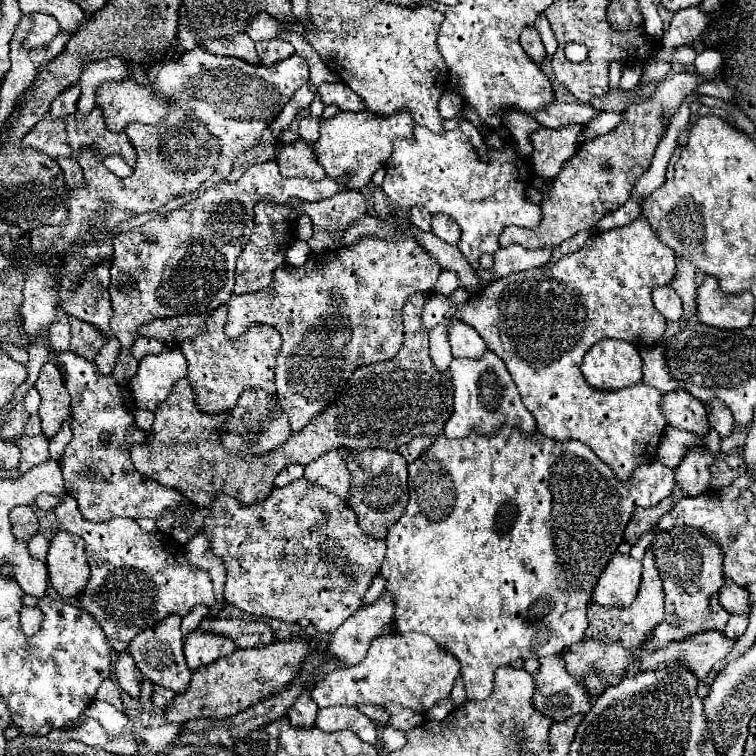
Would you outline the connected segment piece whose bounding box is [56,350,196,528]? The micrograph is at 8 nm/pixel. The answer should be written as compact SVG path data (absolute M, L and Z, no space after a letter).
M56 352L56 360L64 366L64 384L72 398L72 442L64 448L62 458L58 460L60 470L64 474L66 494L78 500L80 512L92 522L108 522L110 518L162 518L162 514L174 514L174 528L186 528L188 516L194 514L194 504L186 500L186 496L178 494L178 490L170 490L170 486L162 486L152 478L146 478L134 470L130 460L130 440L144 440L144 430L134 426L134 414L124 406L124 400L118 394L116 380L112 376L100 376L94 362L86 362L84 358L68 352Z

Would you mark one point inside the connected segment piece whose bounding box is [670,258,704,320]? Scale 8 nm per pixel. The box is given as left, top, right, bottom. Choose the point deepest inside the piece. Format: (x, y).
(687, 280)

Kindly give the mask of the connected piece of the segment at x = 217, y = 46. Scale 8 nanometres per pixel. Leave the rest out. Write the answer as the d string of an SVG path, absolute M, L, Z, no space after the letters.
M246 32L235 34L230 40L210 40L204 42L206 50L212 54L220 54L220 56L228 56L246 60L250 64L260 64L258 62L258 54L256 54L255 43L249 38Z

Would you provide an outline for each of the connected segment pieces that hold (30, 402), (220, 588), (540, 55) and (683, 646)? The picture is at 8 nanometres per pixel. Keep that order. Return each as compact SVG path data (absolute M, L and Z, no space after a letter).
M32 386L30 390L28 390L28 394L24 396L24 406L26 406L26 410L30 412L30 414L36 414L38 412L38 406L40 406L40 394L38 394L38 390Z
M196 534L190 542L184 546L184 554L190 564L206 570L212 578L214 596L218 602L224 602L224 582L226 582L226 568L224 564L210 552L210 542L206 534Z
M526 26L526 30L522 30L522 34L520 34L520 44L522 44L522 48L534 58L534 62L540 64L540 62L546 58L546 50L544 50L544 46L542 46L542 42L540 42L540 34L536 32L534 26Z
M718 630L698 632L684 642L672 642L670 646L660 648L654 654L644 654L640 658L638 670L652 670L682 660L698 676L698 680L704 680L714 664L730 654L734 642L734 638L728 638L724 632Z

